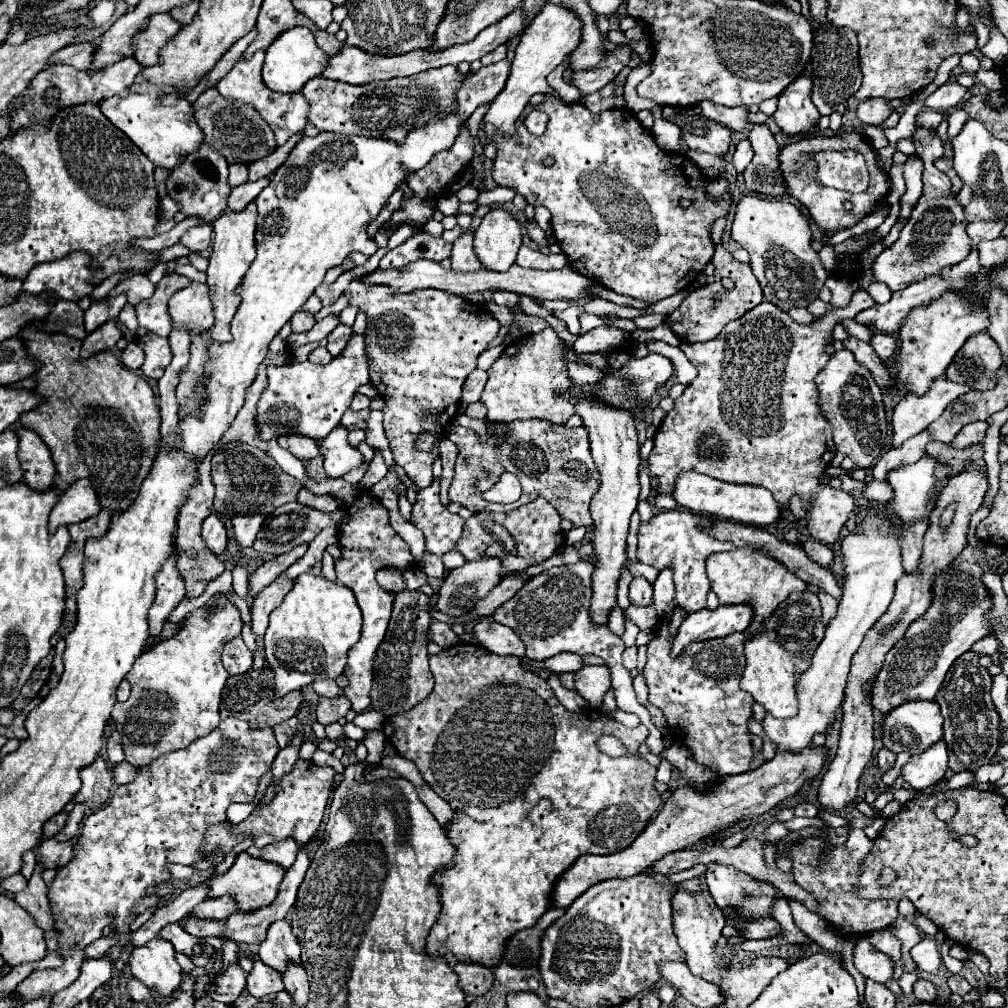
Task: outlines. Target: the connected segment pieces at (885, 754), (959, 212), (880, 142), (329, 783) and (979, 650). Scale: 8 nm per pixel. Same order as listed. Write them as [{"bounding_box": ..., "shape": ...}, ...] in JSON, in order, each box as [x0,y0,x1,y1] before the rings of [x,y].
[{"bounding_box":[877,747,895,773],"shape":[[[883,747],[883,749],[877,753],[877,759],[879,759],[879,763],[877,763],[879,769],[881,769],[883,773],[887,773],[887,771],[893,767],[893,763],[895,763],[895,753]]]},{"bounding_box":[873,163,971,291],"shape":[[[925,163],[923,181],[923,195],[917,201],[911,219],[903,227],[899,239],[891,247],[887,247],[873,263],[875,281],[885,283],[891,291],[905,289],[909,287],[909,283],[919,283],[929,275],[939,275],[945,267],[963,261],[971,251],[969,235],[965,231],[967,219],[963,207],[951,193],[949,177],[941,173],[933,163]]]},{"bounding_box":[857,127,887,151],"shape":[[[857,127],[857,131],[861,131],[861,133],[865,133],[865,137],[869,137],[871,141],[873,141],[873,147],[879,151],[879,149],[883,149],[883,147],[887,147],[887,137],[885,137],[885,133],[883,133],[883,129],[879,131],[879,127]]]},{"bounding_box":[203,759,335,865],"shape":[[[297,759],[295,769],[283,777],[283,781],[277,785],[277,793],[273,797],[273,801],[261,809],[253,809],[253,813],[239,825],[231,825],[231,823],[219,823],[209,827],[207,835],[205,835],[205,845],[203,845],[203,855],[209,857],[213,853],[213,849],[217,845],[221,845],[223,849],[217,853],[217,857],[213,859],[215,865],[223,859],[223,855],[227,851],[233,849],[233,845],[237,845],[241,841],[241,837],[245,835],[253,835],[255,837],[255,845],[257,847],[265,847],[269,843],[293,837],[299,845],[305,845],[311,841],[311,837],[317,833],[319,823],[323,819],[329,795],[331,795],[331,787],[333,787],[333,779],[335,779],[335,771],[333,767],[319,767],[315,765],[311,759]]]},{"bounding_box":[971,635,999,655],"shape":[[[987,635],[985,639],[979,639],[971,649],[973,649],[977,655],[993,655],[993,653],[997,651],[997,647],[999,647],[997,639],[995,639],[993,635]]]}]

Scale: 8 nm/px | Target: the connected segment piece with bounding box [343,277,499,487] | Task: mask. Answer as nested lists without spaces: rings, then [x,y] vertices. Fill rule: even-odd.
[[[355,277],[343,295],[351,307],[361,307],[367,313],[369,375],[387,403],[383,427],[395,463],[405,469],[417,487],[427,487],[433,481],[431,463],[437,459],[437,447],[431,453],[417,451],[415,437],[421,431],[433,431],[439,441],[447,433],[451,419],[447,411],[457,407],[463,381],[477,367],[479,353],[497,337],[499,321],[483,305],[437,289],[399,293],[391,287],[367,285],[361,277]]]

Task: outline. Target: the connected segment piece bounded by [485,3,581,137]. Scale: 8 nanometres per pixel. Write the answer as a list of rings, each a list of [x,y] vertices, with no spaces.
[[[545,3],[545,7],[539,11],[539,15],[529,23],[527,31],[523,33],[515,49],[515,59],[511,63],[511,73],[505,83],[505,89],[491,103],[485,121],[495,125],[495,129],[501,135],[513,137],[517,133],[515,121],[519,119],[519,115],[523,113],[523,109],[527,107],[529,99],[535,93],[549,93],[559,97],[559,94],[548,85],[547,75],[569,55],[569,51],[573,51],[579,45],[579,39],[581,39],[581,21],[577,19],[577,15],[553,3]]]

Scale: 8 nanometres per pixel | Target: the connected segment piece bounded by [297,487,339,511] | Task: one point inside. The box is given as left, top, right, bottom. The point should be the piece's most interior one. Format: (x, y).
(324, 502)

